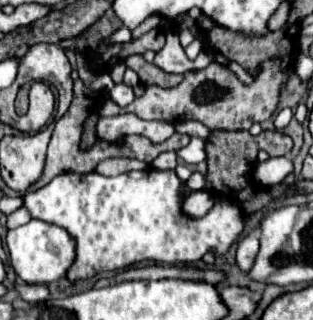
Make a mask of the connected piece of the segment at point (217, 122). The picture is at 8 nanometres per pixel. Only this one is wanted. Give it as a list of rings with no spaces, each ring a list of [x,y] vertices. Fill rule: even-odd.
[[[270,58],[258,66],[258,74],[254,76],[252,84],[244,84],[238,80],[230,68],[212,62],[208,68],[200,72],[186,72],[184,80],[176,88],[158,88],[148,86],[144,96],[136,98],[130,106],[120,108],[116,102],[106,100],[100,106],[100,116],[116,116],[124,112],[132,112],[144,120],[164,120],[164,122],[184,122],[184,120],[198,120],[206,128],[212,130],[248,130],[254,122],[268,120],[278,106],[280,92],[286,82],[286,74],[282,72],[282,60]]]

